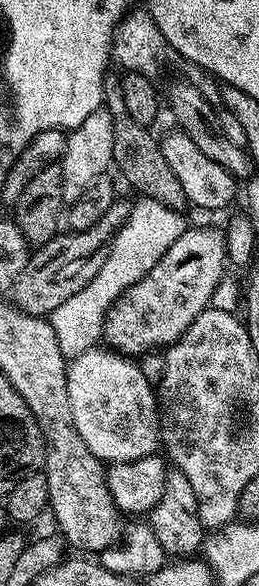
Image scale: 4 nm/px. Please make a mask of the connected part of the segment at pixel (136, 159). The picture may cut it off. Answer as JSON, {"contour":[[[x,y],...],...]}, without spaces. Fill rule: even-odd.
{"contour":[[[109,74],[105,77],[105,90],[103,93],[103,106],[111,114],[113,119],[113,162],[116,171],[121,171],[121,176],[134,188],[138,197],[146,200],[154,200],[171,210],[184,213],[187,201],[183,194],[183,186],[179,178],[175,178],[171,166],[167,166],[167,158],[163,158],[158,137],[149,133],[146,125],[135,122],[131,114],[127,114],[127,102],[123,102],[123,90],[121,89],[121,76]]]}

